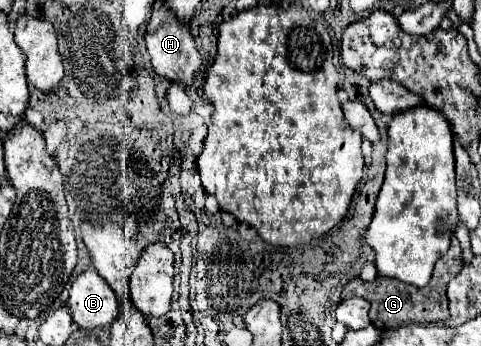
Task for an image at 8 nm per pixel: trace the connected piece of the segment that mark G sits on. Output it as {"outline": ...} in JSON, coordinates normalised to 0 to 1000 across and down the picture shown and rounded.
{"outline":[[[940,676],[940,705],[936,723],[906,757],[902,792],[898,792],[898,827],[886,832],[865,832],[857,821],[840,821],[823,803],[798,803],[798,798],[782,798],[773,815],[757,815],[753,803],[732,803],[719,832],[711,838],[711,867],[732,861],[732,855],[748,855],[757,867],[769,873],[769,925],[782,948],[790,954],[823,954],[832,942],[844,936],[894,936],[894,931],[923,931],[936,908],[931,908],[931,867],[923,855],[923,832],[927,832],[927,809],[948,798],[952,780],[960,775],[960,746],[956,746],[956,705],[952,688]]]}

